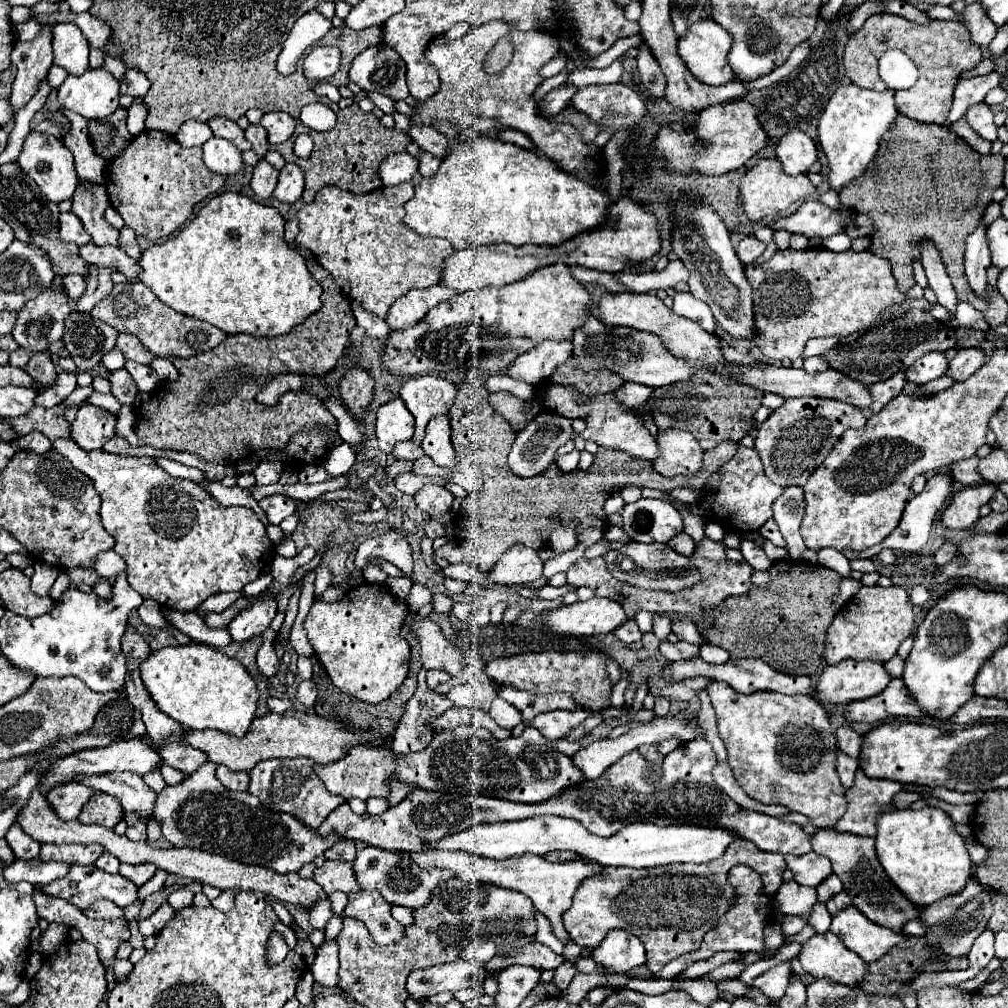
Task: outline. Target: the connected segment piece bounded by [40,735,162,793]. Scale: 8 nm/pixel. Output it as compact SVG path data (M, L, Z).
M146 735L142 737L128 737L116 743L110 743L108 747L96 747L96 749L84 749L84 751L76 751L74 755L68 755L64 759L60 759L56 765L52 765L40 781L40 791L46 793L52 785L62 783L62 781L74 781L76 773L82 775L102 775L102 773L112 773L112 771L132 771L138 775L146 775L148 771L154 771L162 765L162 757L160 753L148 743Z

